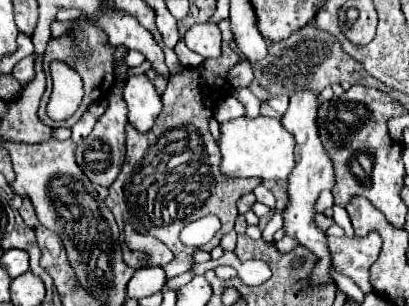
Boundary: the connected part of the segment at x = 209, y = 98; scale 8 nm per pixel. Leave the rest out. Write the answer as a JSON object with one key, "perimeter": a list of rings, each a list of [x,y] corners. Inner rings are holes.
{"perimeter":[[[230,19],[220,21],[218,27],[224,35],[222,55],[218,59],[206,59],[198,67],[184,67],[184,71],[170,77],[162,94],[164,107],[148,133],[140,133],[132,123],[126,125],[126,163],[104,199],[118,225],[122,225],[122,219],[130,221],[136,231],[160,239],[176,255],[176,261],[166,265],[166,277],[182,275],[192,265],[192,249],[178,237],[184,225],[212,213],[220,217],[224,235],[230,233],[238,217],[236,201],[260,183],[258,179],[228,179],[220,171],[220,149],[208,131],[216,101],[232,91],[232,83],[226,75],[242,61],[240,55],[232,51],[234,33]]]}

